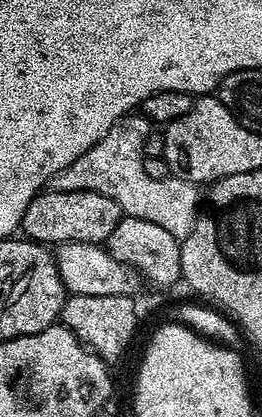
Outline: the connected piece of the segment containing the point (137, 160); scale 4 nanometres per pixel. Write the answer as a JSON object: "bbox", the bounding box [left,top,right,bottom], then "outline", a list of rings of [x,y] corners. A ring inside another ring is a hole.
{"bbox":[48,115,200,239],"outline":[[[127,115],[120,118],[110,128],[108,135],[104,135],[104,139],[100,139],[95,145],[88,147],[88,151],[84,151],[84,155],[80,155],[80,159],[68,163],[68,167],[64,167],[64,171],[57,173],[48,183],[49,188],[59,189],[65,193],[68,191],[92,191],[100,195],[108,195],[108,199],[112,199],[112,203],[120,206],[125,216],[148,219],[148,223],[157,223],[159,227],[164,227],[164,231],[168,231],[168,235],[179,239],[188,236],[194,227],[194,220],[200,212],[199,186],[173,175],[168,179],[151,179],[144,172],[144,159],[147,156],[144,151],[144,143],[150,132],[152,132],[152,123],[145,115]]]}

